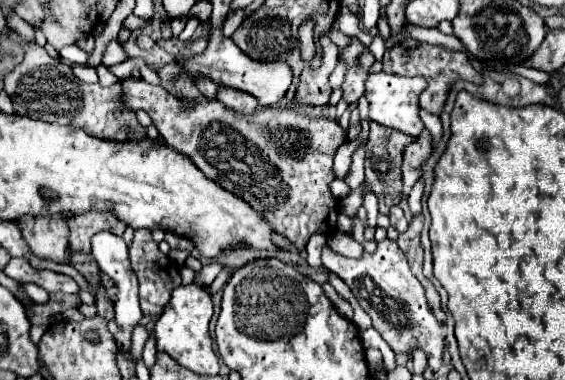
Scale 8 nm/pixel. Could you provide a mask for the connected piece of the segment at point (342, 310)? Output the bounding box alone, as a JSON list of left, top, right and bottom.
[321,283,354,320]

